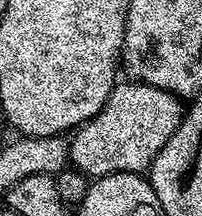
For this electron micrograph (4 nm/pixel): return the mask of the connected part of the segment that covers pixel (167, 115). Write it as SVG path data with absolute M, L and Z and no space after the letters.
M134 81L116 82L102 109L70 136L70 162L74 170L86 177L112 175L118 171L146 172L181 125L184 114L185 107L179 96L165 89Z

